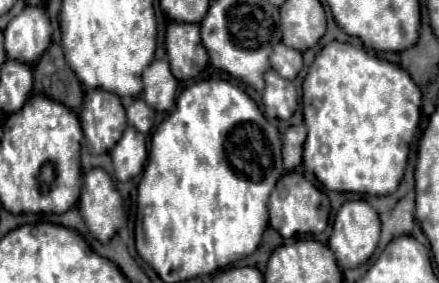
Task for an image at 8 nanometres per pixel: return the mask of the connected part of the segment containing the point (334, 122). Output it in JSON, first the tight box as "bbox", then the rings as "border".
{"bbox":[303,42,421,196],"border":[[[329,42],[309,66],[303,80],[303,118],[309,130],[303,148],[303,166],[313,172],[327,190],[385,196],[397,190],[409,156],[409,144],[419,126],[421,90],[409,72],[397,64],[369,54],[349,42]]]}

